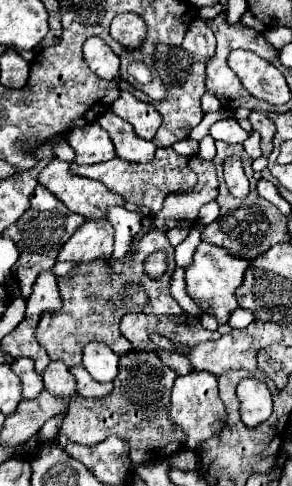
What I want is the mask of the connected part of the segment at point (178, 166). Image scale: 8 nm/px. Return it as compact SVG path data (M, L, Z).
M157 148L153 162L145 162L145 164L131 164L131 162L125 162L119 158L113 158L109 162L101 162L101 164L91 164L91 166L79 166L73 162L71 172L77 176L101 180L109 190L121 194L127 202L137 204L141 208L143 216L157 214L163 208L165 196L169 196L173 192L187 192L197 184L197 176L189 168L189 156L177 154L173 148Z

